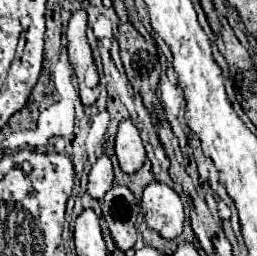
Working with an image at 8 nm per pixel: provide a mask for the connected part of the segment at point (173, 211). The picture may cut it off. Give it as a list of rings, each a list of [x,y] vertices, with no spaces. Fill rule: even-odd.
[[[151,181],[141,197],[145,221],[161,237],[175,239],[183,231],[183,203],[179,195],[165,183]]]

